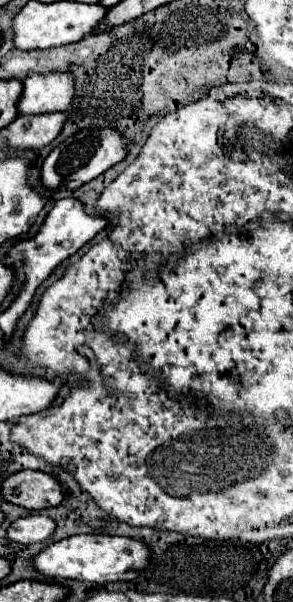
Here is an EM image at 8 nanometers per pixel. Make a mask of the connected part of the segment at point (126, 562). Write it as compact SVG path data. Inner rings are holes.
M73 535L51 543L33 557L33 569L51 579L77 579L89 583L111 583L129 581L139 575L139 569L147 565L147 547L129 537L109 537L109 535Z

